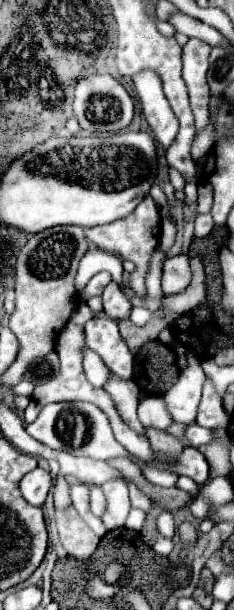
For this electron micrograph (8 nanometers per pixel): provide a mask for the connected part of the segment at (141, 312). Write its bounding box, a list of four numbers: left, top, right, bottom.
[131,307,159,325]

